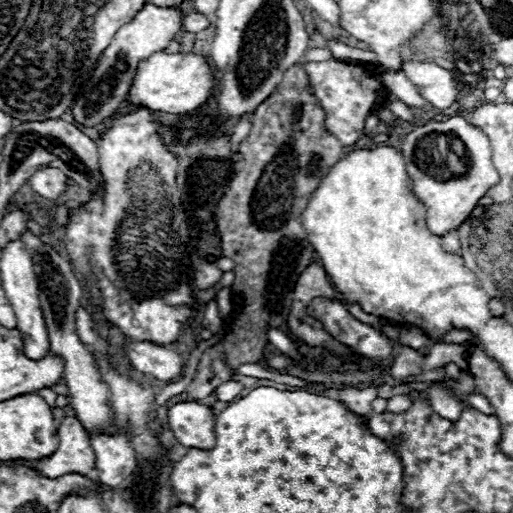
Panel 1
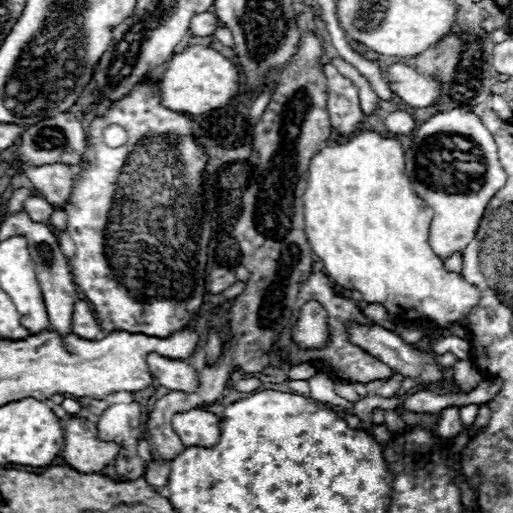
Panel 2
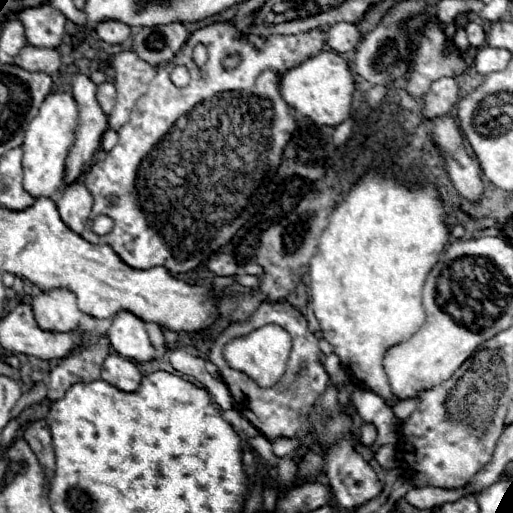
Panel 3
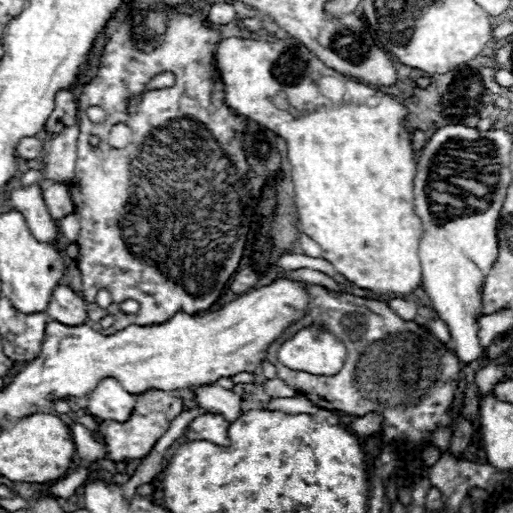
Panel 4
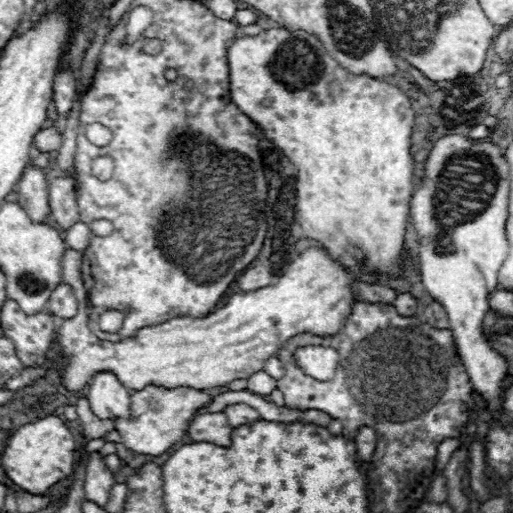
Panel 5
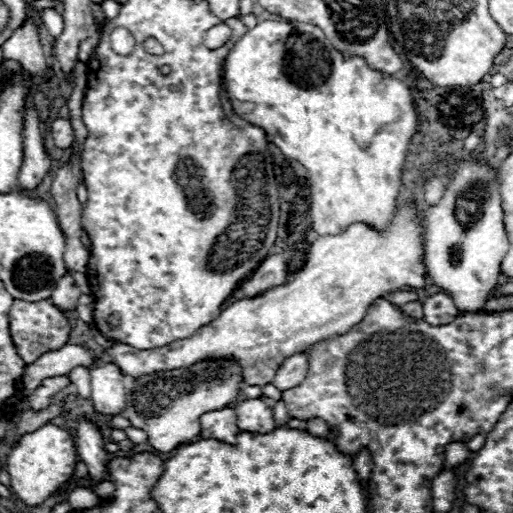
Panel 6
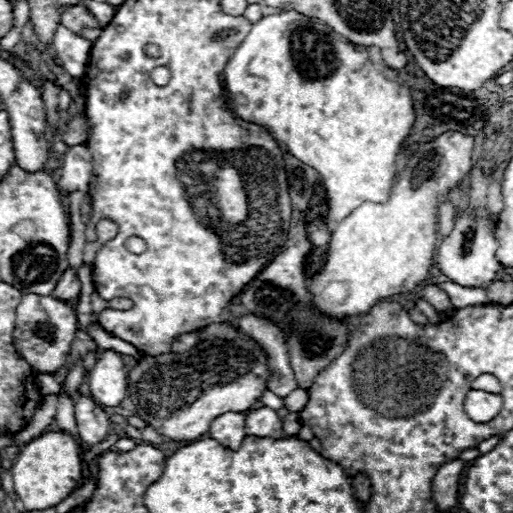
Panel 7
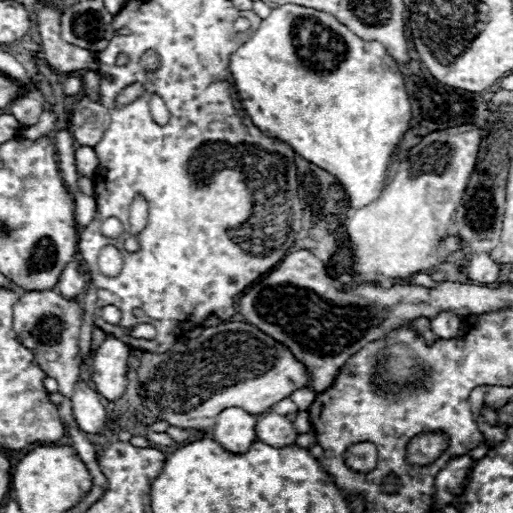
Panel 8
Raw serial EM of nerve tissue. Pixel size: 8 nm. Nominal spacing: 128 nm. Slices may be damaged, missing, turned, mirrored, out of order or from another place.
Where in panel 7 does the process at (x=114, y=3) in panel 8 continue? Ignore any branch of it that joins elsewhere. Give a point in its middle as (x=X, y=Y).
(x=105, y=13)

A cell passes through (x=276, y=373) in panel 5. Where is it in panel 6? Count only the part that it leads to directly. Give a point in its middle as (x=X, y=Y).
(x=296, y=368)

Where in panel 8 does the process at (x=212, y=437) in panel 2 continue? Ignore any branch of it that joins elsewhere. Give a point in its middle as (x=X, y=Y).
(x=237, y=429)

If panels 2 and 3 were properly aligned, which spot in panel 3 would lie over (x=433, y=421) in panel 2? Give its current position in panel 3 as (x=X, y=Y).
(x=317, y=490)

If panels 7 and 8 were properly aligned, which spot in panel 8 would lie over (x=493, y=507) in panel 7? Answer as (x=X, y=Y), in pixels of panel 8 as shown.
(x=493, y=507)

